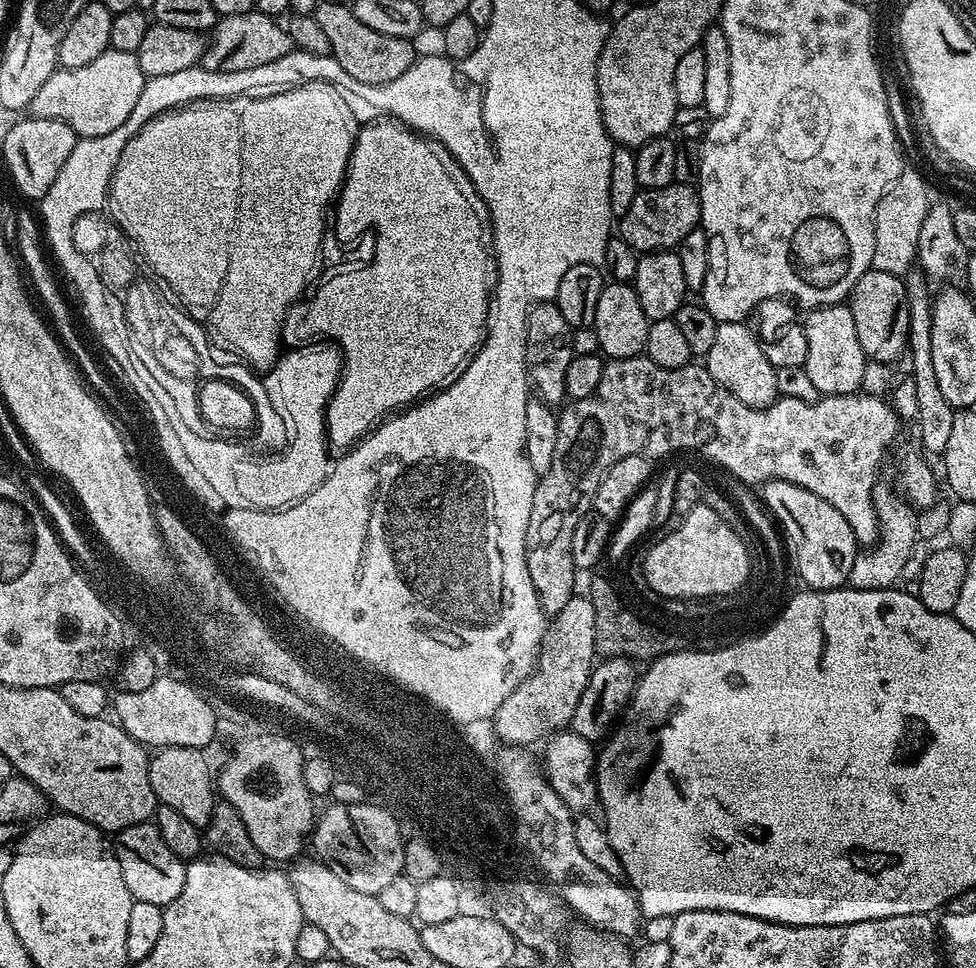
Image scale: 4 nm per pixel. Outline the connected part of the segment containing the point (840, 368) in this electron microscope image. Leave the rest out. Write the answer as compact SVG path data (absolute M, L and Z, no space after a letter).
M847 303L824 304L813 308L802 320L806 330L806 362L804 369L810 382L826 396L851 396L861 391L864 382L866 357L862 346L858 346L858 334L854 327L854 314L850 314Z

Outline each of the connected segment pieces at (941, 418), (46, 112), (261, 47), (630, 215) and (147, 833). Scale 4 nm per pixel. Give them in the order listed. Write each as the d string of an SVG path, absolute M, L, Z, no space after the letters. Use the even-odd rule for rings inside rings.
M908 274L903 277L908 295L908 309L910 310L910 326L908 327L907 355L912 355L912 370L910 377L914 380L915 389L918 390L918 408L914 419L916 432L920 435L920 444L923 451L943 454L946 450L946 441L950 438L950 429L954 423L954 410L942 390L938 387L938 377L934 375L934 354L930 346L930 334L932 333L932 302L933 297L928 296L929 281L923 275Z
M108 47L87 66L57 67L56 72L50 74L50 78L46 78L46 83L38 89L38 94L34 94L30 112L34 116L66 122L66 126L70 126L77 137L98 138L102 134L110 134L110 130L126 122L126 117L133 112L142 94L145 79L134 52Z
M255 10L246 14L221 16L216 27L211 29L210 39L204 50L202 66L215 72L230 70L250 70L254 66L263 66L265 62L275 62L290 54L294 47L287 27L277 17L267 16Z
M674 183L661 188L650 188L636 193L630 210L619 217L618 234L637 254L675 249L700 223L700 198L690 184Z
M155 823L135 824L115 833L114 851L118 858L118 866L122 866L126 890L130 890L133 900L166 906L174 902L178 894L182 894L182 882L186 882L185 861L176 856L174 850L166 846L166 842L162 842L162 834L157 830Z

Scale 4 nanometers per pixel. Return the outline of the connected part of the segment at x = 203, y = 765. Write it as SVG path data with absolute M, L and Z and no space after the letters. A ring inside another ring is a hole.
M170 746L151 753L148 761L150 786L160 804L178 810L182 818L194 822L194 826L204 830L210 822L210 814L218 802L218 792L214 787L214 768L208 765L205 753L190 746Z

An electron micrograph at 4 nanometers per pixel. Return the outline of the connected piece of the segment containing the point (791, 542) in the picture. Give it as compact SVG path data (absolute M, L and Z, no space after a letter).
M767 480L762 486L762 492L763 507L782 529L787 547L792 547L792 552L796 555L796 572L808 583L805 585L809 589L822 592L845 587L858 553L850 522L846 522L846 518L842 518L842 514L834 510L834 506L826 502L826 498L818 498L818 494L810 494L810 490L794 486L794 482Z

